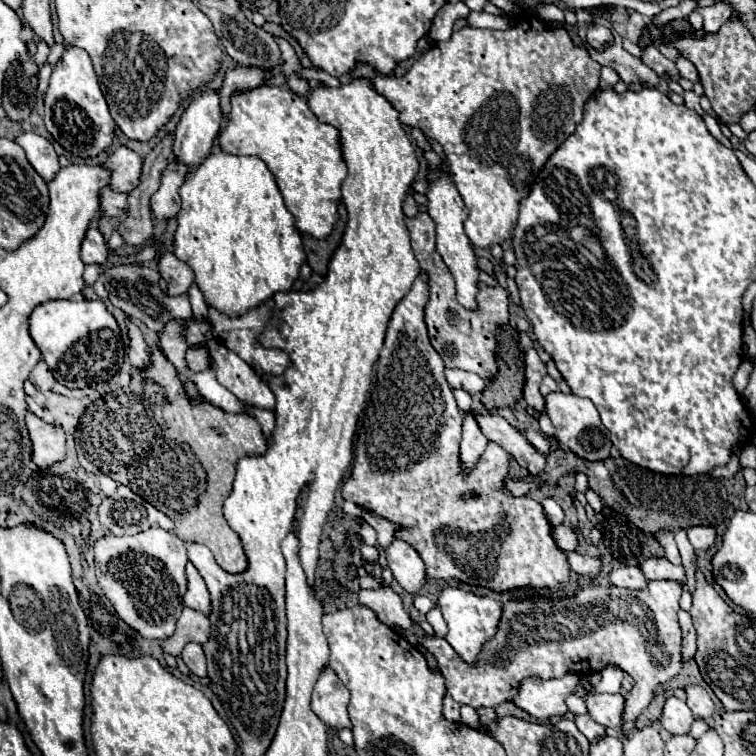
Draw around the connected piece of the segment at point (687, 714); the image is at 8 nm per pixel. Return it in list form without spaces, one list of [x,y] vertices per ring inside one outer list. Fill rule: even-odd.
[[[668,696],[662,718],[660,718],[660,724],[670,734],[678,736],[678,734],[688,734],[692,722],[694,722],[694,716],[692,716],[690,708],[686,706],[686,702],[678,700],[676,696]]]

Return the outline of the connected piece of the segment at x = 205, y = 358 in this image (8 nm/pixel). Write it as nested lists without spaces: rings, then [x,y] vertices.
[[[202,346],[198,348],[188,348],[186,350],[186,364],[192,372],[202,372],[208,368],[210,364],[210,356],[206,350],[202,350]]]

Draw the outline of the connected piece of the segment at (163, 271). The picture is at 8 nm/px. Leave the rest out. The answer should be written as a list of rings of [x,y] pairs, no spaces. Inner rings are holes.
[[[162,250],[158,254],[158,270],[160,270],[160,276],[168,282],[170,296],[186,294],[190,284],[194,282],[194,272],[190,270],[190,266],[186,266],[186,262],[178,260],[168,250]]]

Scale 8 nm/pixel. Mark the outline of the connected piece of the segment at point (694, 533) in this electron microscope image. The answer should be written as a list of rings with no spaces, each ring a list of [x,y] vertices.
[[[692,526],[688,528],[688,540],[692,542],[694,550],[710,550],[716,540],[716,532],[710,526]]]

